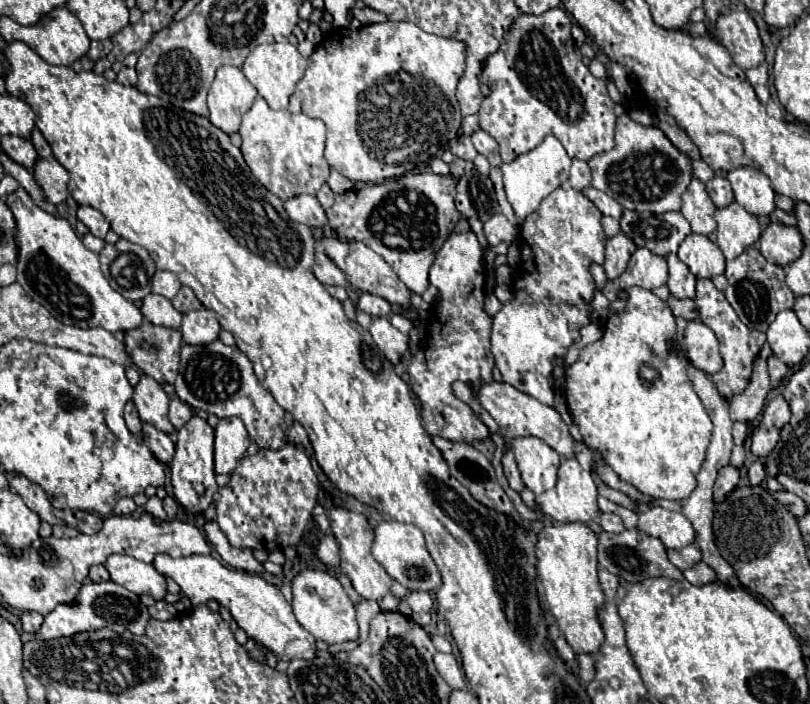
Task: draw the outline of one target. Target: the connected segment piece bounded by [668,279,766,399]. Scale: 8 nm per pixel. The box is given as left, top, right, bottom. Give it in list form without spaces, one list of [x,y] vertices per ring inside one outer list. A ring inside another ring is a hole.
[[[700,279],[696,283],[696,303],[688,303],[688,299],[680,301],[680,299],[670,297],[668,305],[670,305],[674,315],[680,315],[684,319],[702,319],[704,325],[708,325],[716,333],[716,337],[720,341],[720,353],[724,357],[724,367],[722,367],[720,373],[712,375],[712,381],[716,383],[716,389],[720,391],[720,395],[724,395],[724,399],[730,399],[732,395],[740,393],[748,385],[748,379],[752,375],[754,357],[760,353],[760,349],[762,349],[762,345],[766,341],[766,335],[760,333],[760,331],[748,329],[738,319],[738,315],[734,313],[734,309],[726,301],[724,293],[720,293],[710,279]],[[694,307],[696,307],[696,311],[694,311]]]

